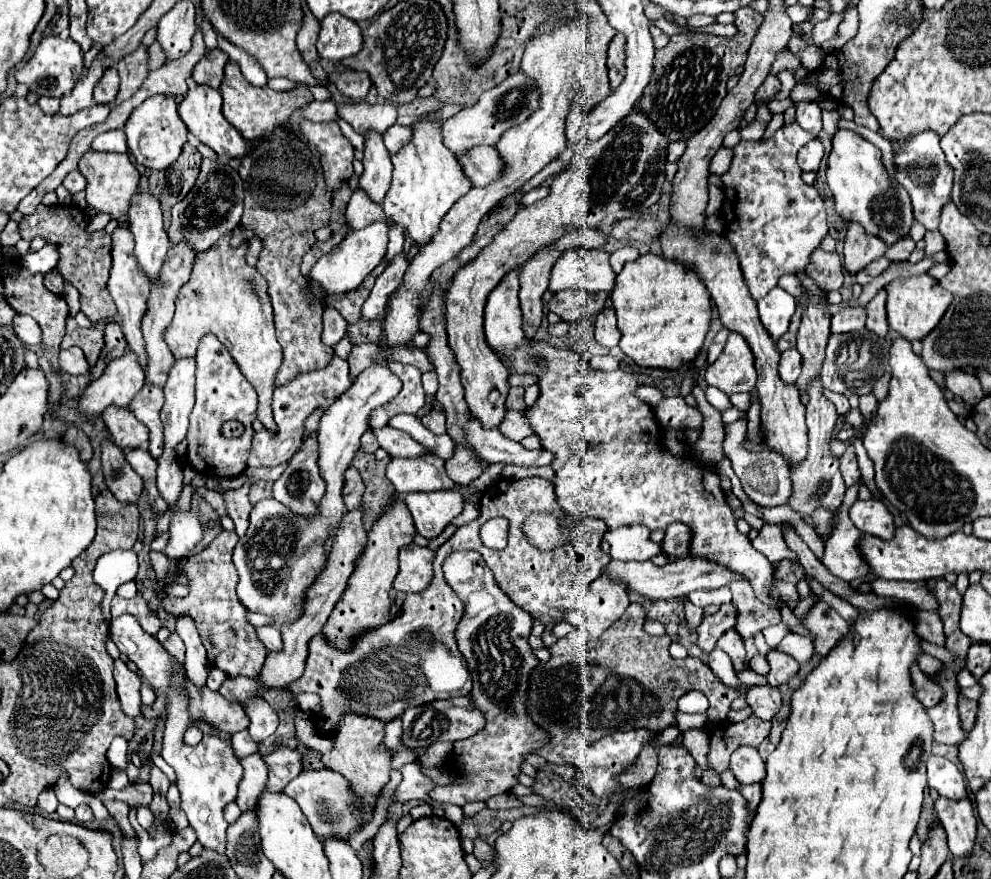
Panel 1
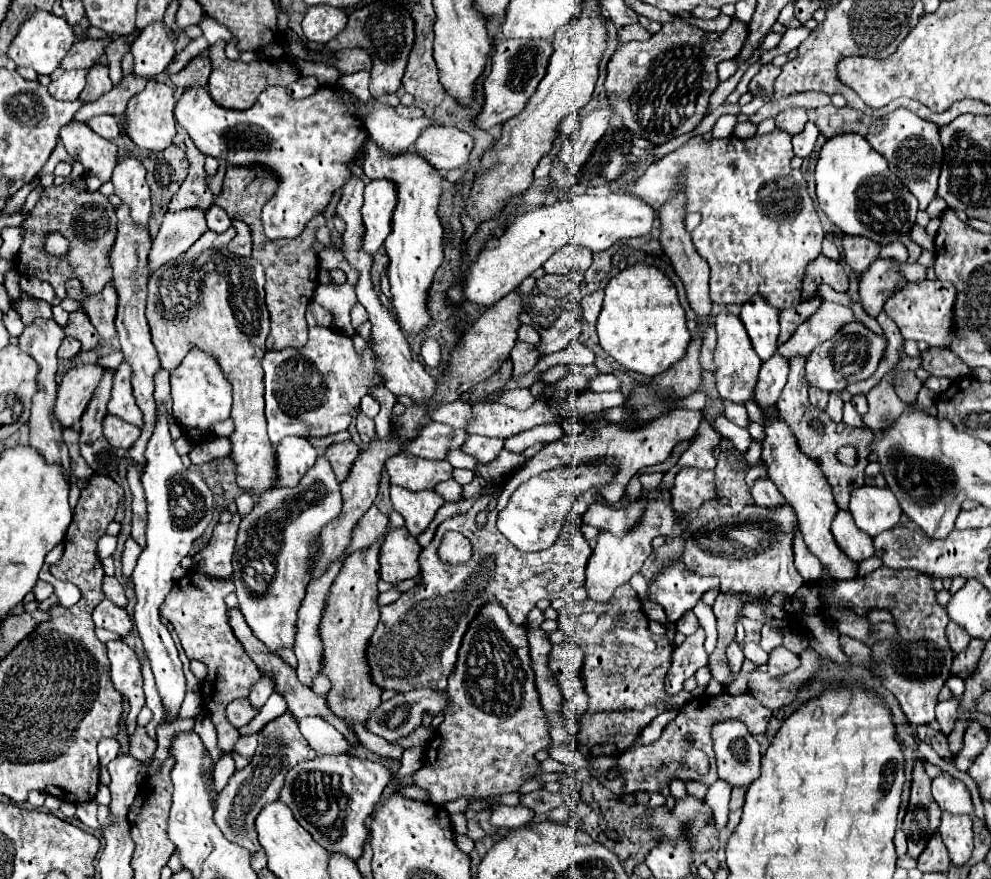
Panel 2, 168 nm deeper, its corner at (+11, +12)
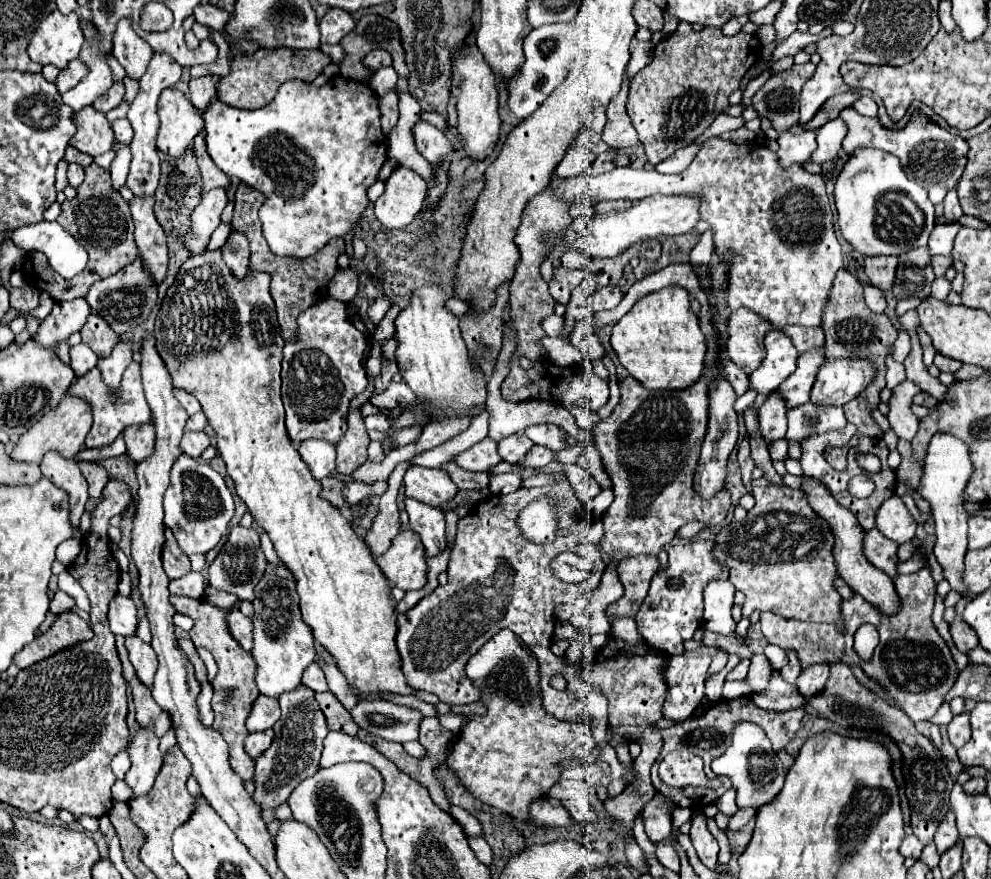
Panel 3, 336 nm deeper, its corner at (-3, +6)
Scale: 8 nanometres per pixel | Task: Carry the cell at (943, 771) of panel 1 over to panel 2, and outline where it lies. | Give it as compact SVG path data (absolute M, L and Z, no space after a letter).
M941 771L933 779L933 797L939 803L941 809L947 809L951 813L973 813L971 795L963 781L953 779L947 771Z

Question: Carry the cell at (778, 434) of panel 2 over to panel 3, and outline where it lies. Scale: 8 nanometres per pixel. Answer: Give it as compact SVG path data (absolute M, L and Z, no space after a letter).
M801 477L803 479L803 491L809 497L811 507L815 509L815 513L819 513L829 525L831 531L835 535L835 547L833 547L833 555L835 555L835 563L837 563L837 571L839 575L845 579L845 583L857 593L863 595L865 601L871 601L871 605L875 605L875 609L879 609L883 615L891 615L895 613L895 609L899 609L899 595L895 593L895 585L891 581L891 577L887 573L883 573L881 569L875 569L867 557L863 555L863 529L857 523L857 517L853 517L847 509L843 509L833 497L831 493L825 489L825 485L821 485L819 481L813 481L809 477Z

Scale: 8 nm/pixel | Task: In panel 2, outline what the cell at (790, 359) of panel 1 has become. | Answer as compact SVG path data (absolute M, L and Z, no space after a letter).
M779 351L777 355L773 355L773 359L767 359L765 363L761 363L761 371L759 371L759 379L753 395L759 407L769 407L777 403L781 389L787 383L787 373L789 373L789 363Z

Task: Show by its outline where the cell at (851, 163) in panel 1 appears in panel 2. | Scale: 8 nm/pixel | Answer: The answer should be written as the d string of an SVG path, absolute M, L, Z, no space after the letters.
M843 133L827 139L819 153L815 179L821 211L847 235L863 235L879 245L889 245L915 225L917 199L901 181L897 183L897 175L863 135Z

